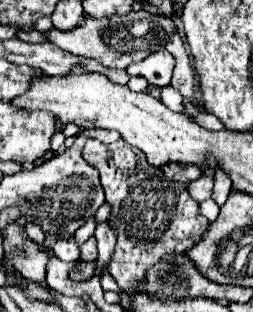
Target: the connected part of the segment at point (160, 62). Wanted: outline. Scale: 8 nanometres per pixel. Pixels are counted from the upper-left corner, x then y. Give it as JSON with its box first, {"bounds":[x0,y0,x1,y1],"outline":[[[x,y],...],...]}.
{"bounds":[127,49,175,87],"outline":[[[161,49],[157,53],[151,53],[147,59],[133,63],[127,67],[127,73],[131,77],[145,77],[149,83],[157,87],[165,87],[171,81],[175,59],[167,49]]]}

